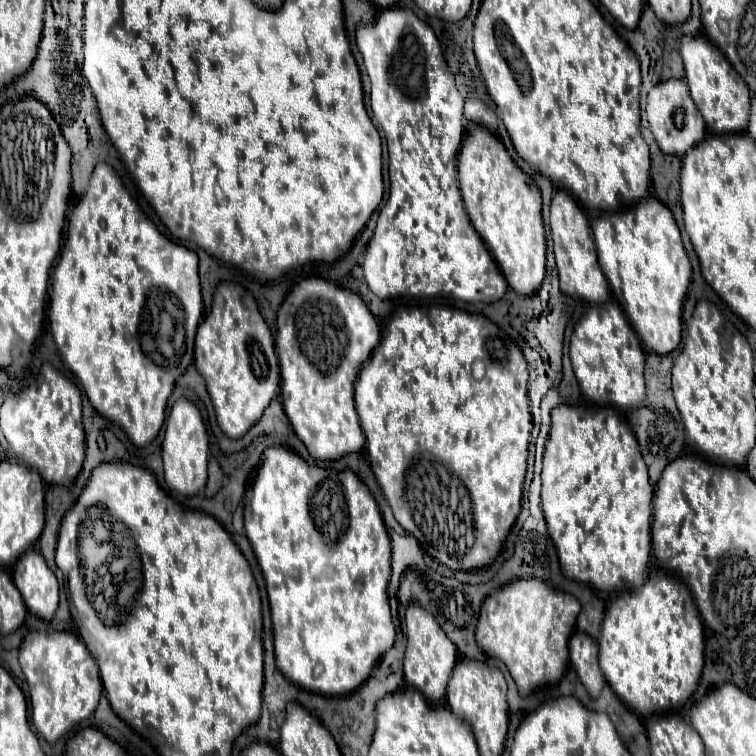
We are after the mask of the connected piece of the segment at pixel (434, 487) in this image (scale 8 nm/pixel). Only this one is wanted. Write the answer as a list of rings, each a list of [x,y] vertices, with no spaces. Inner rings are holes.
[[[442,306],[431,307],[428,314],[420,310],[412,310],[412,312],[402,310],[390,320],[390,324],[386,326],[382,334],[380,346],[374,350],[372,358],[362,366],[358,382],[356,382],[354,402],[356,402],[360,426],[366,434],[366,450],[368,450],[372,472],[394,512],[396,522],[420,542],[424,552],[428,552],[434,560],[438,560],[450,570],[476,570],[476,568],[490,566],[500,554],[502,542],[506,540],[514,520],[520,514],[522,484],[526,476],[532,418],[530,418],[530,400],[528,400],[528,366],[520,348],[494,322],[490,322],[482,314]],[[474,360],[482,360],[486,366],[486,374],[480,380],[474,380],[472,376]]]

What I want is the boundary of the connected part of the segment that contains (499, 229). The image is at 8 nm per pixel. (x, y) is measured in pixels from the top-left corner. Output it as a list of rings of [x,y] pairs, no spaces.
[[[474,126],[458,156],[458,182],[470,222],[492,252],[508,286],[522,296],[538,292],[546,276],[546,238],[540,212],[542,196],[534,180],[512,162],[496,136]]]

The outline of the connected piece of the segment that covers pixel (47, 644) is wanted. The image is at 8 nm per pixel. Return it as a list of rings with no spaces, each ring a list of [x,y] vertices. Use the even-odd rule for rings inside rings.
[[[30,632],[20,646],[20,666],[30,690],[32,722],[38,734],[54,744],[78,722],[90,718],[102,696],[102,680],[88,648],[72,632]]]

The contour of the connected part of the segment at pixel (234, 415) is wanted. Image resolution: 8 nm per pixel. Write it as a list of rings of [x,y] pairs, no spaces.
[[[224,282],[216,288],[212,310],[196,332],[194,366],[206,382],[220,430],[228,438],[242,438],[276,396],[280,368],[272,332],[260,316],[254,298],[240,284]]]

